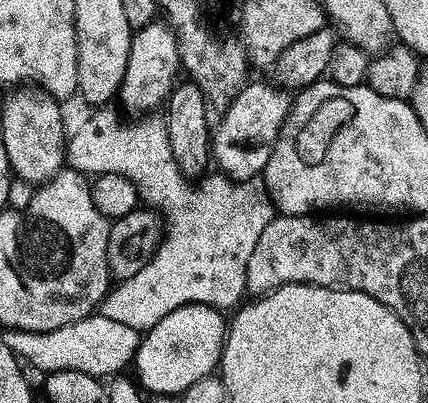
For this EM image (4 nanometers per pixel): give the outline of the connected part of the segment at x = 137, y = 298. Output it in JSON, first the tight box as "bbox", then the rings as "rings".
{"bbox":[67,108,277,332],"rings":[[[99,108],[92,114],[95,115],[76,134],[74,131],[70,135],[67,144],[67,166],[88,176],[102,176],[110,172],[133,180],[133,184],[139,189],[140,199],[156,211],[163,210],[162,217],[165,219],[163,242],[153,260],[145,264],[145,268],[141,268],[141,272],[137,272],[137,276],[133,276],[128,282],[118,283],[100,304],[98,313],[106,319],[125,324],[126,327],[148,332],[155,329],[170,313],[187,305],[209,305],[220,312],[228,312],[227,310],[231,309],[234,311],[244,301],[243,294],[248,293],[247,273],[249,260],[253,260],[253,251],[257,249],[257,244],[261,244],[265,228],[269,228],[269,224],[277,216],[275,204],[271,201],[271,193],[266,185],[259,180],[234,182],[226,176],[207,176],[198,183],[199,190],[194,190],[191,187],[194,185],[180,172],[179,165],[175,163],[162,117],[150,122],[150,117],[143,116],[135,120],[139,122],[122,126],[111,108]]]}

